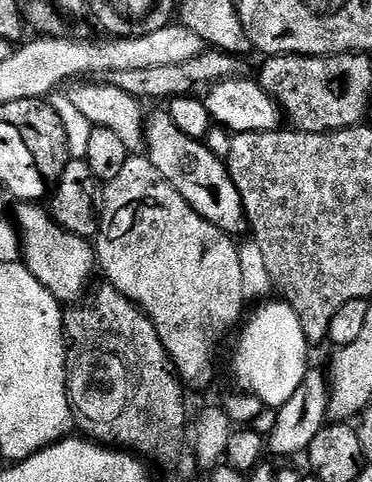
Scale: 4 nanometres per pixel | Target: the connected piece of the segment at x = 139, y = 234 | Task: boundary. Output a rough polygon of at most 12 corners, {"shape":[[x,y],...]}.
{"shape":[[131,155],[97,268],[187,386],[243,320],[231,234]]}

